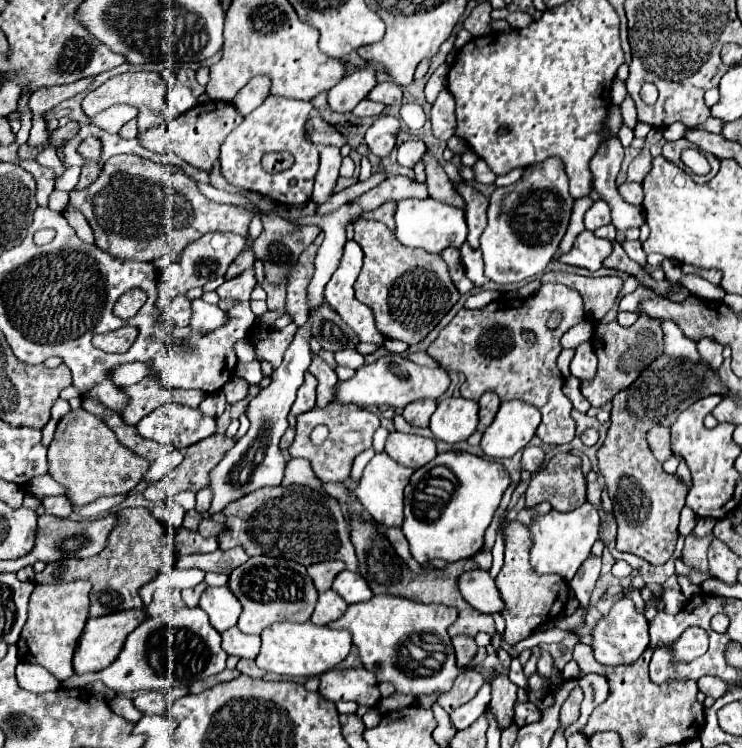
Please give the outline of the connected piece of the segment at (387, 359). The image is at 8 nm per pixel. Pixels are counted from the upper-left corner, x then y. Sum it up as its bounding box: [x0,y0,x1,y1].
[333,354,449,408]

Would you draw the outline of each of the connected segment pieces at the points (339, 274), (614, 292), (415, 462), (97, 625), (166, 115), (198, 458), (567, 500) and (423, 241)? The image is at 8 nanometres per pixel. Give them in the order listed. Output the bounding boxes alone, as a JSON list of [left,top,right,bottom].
[[325,240,385,346],[541,272,623,322],[385,432,437,468],[73,610,145,674],[81,72,177,132],[145,434,235,500],[525,454,585,512],[395,198,467,254]]

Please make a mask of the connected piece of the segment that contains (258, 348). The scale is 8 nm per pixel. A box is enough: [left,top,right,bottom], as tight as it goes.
[251,324,295,368]

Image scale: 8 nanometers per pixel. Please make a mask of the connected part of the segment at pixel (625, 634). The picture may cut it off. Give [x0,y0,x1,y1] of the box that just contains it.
[593,598,649,666]

